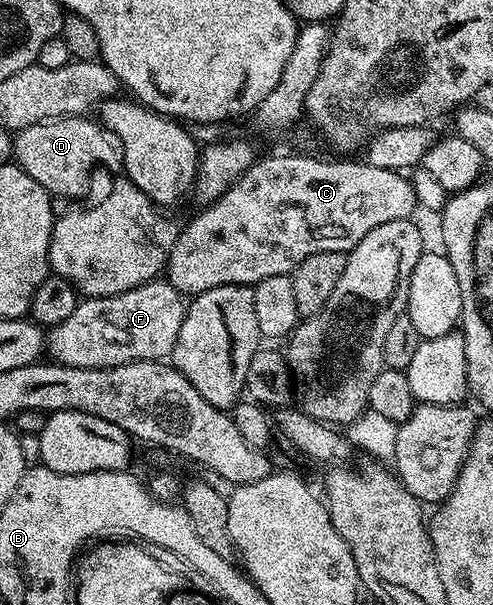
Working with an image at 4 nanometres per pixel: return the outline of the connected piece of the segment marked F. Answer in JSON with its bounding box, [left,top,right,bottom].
[46,278,186,370]

